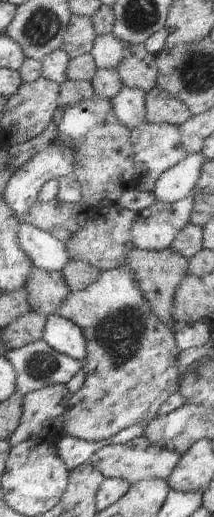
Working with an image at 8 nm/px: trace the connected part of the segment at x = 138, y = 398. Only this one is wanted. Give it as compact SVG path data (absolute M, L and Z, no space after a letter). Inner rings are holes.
M109 269L102 272L96 283L85 290L71 294L59 305L56 315L70 320L80 328L86 340L86 357L83 359L85 380L79 392L71 396L63 418L63 431L66 436L84 441L102 441L126 428L148 424L158 415L160 406L178 392L180 350L175 342L174 332L160 324L151 313L151 307L143 298L134 274L125 269Z

